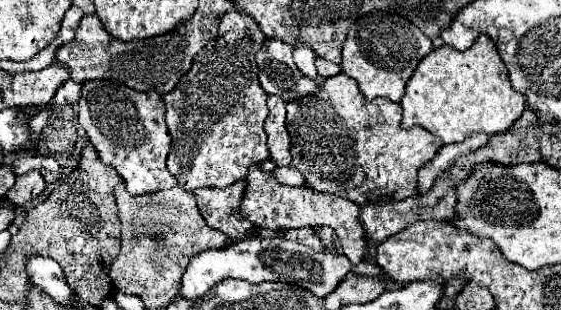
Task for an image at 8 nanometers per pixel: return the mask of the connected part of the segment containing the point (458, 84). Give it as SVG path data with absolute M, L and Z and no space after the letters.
M479 35L467 51L441 45L423 57L413 77L407 81L401 107L401 125L405 129L421 125L443 143L459 143L473 131L509 131L525 111L525 97L511 87L495 43L487 35Z

